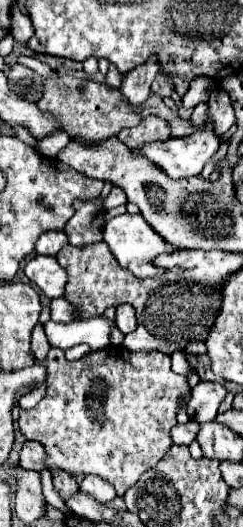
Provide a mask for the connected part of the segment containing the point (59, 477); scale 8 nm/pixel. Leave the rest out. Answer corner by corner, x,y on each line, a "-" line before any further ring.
50,469
52,473
52,481
54,481
54,489
60,493
60,497
68,497
68,493
76,493
78,483
74,479
72,473
66,473
62,469

